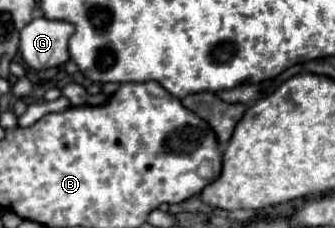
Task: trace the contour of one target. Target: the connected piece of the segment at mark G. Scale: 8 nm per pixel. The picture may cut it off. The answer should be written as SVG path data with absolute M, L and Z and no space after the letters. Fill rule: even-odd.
M36 18L20 32L20 54L34 70L58 68L68 62L68 40L74 26L60 20Z

